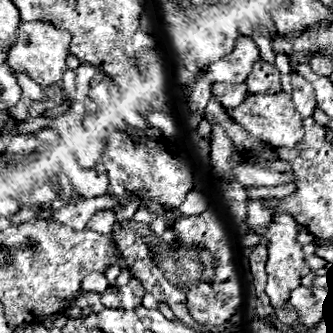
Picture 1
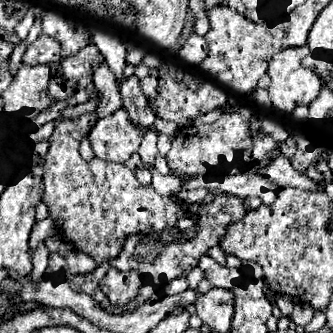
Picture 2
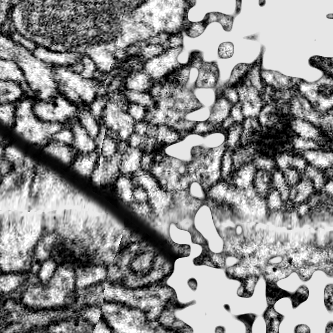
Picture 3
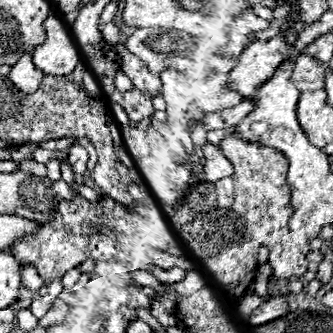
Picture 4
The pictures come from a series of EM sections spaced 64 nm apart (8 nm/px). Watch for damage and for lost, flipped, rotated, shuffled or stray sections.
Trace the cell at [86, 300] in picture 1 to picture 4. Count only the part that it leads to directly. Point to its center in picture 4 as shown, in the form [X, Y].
[99, 326]

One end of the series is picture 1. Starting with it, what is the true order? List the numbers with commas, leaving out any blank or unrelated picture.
1, 2, 3, 4

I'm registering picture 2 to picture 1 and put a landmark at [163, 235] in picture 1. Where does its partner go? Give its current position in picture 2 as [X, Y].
[186, 217]

